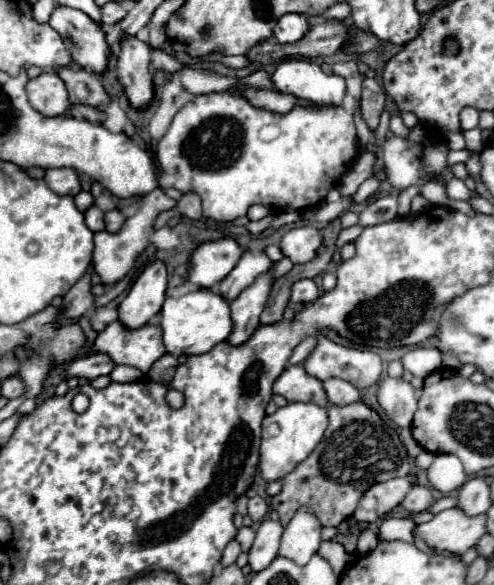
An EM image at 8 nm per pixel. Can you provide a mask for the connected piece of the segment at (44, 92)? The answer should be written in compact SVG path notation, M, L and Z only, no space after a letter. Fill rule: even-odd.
M55 72L39 74L27 82L25 90L31 106L45 116L61 116L69 108L65 82Z

